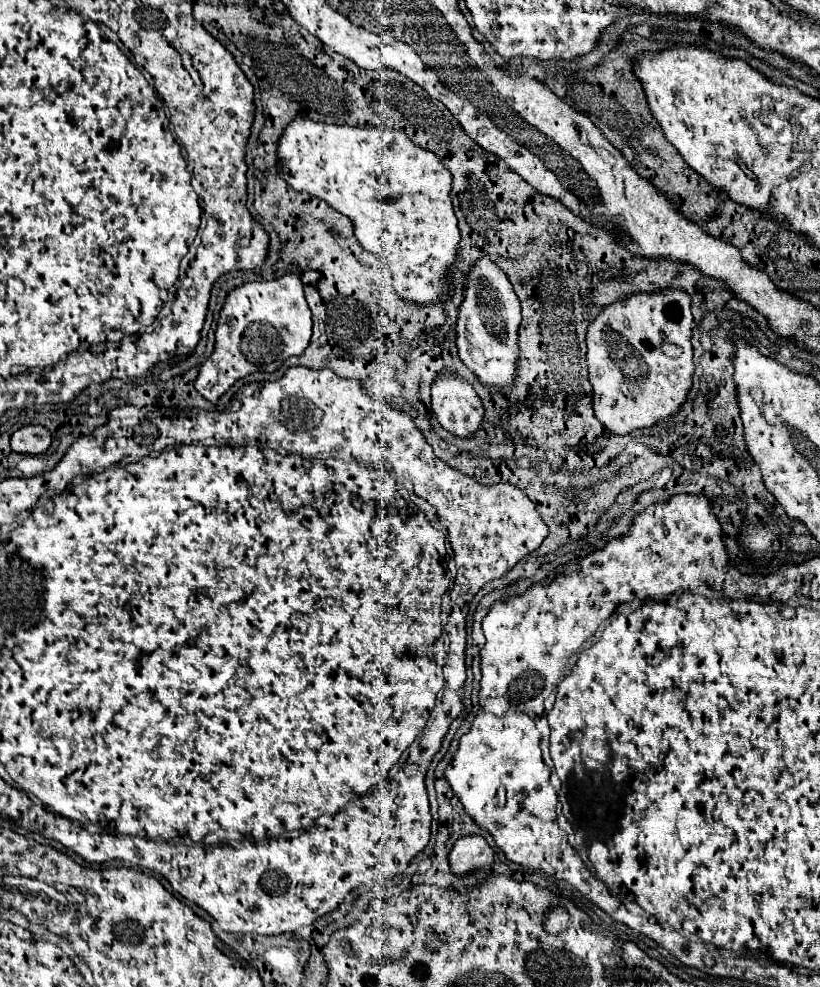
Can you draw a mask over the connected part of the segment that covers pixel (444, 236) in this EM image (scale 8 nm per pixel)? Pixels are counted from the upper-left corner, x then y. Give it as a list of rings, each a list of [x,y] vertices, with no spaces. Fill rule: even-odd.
[[[297,117],[295,121],[291,121],[285,129],[285,133],[281,135],[279,139],[279,165],[281,165],[281,177],[297,191],[305,191],[309,195],[315,195],[319,197],[321,201],[325,201],[329,207],[333,207],[335,211],[347,215],[353,223],[353,231],[355,231],[355,237],[359,239],[359,243],[363,245],[363,249],[367,249],[369,253],[373,253],[375,257],[379,257],[385,267],[391,271],[393,275],[393,289],[397,291],[397,295],[403,299],[403,301],[411,301],[411,303],[417,303],[417,305],[427,305],[427,303],[439,303],[439,301],[447,301],[451,297],[451,281],[445,279],[457,259],[457,253],[459,253],[459,241],[461,241],[461,233],[459,233],[459,227],[457,227],[457,217],[453,213],[453,203],[451,203],[451,173],[447,171],[447,167],[439,161],[439,157],[435,157],[435,153],[431,151],[425,151],[421,147],[417,147],[413,141],[407,141],[407,137],[403,137],[401,131],[391,131],[391,129],[383,129],[383,131],[377,131],[377,129],[359,129],[359,127],[349,127],[349,125],[323,125],[323,123],[315,123],[311,119],[303,119],[303,117]]]

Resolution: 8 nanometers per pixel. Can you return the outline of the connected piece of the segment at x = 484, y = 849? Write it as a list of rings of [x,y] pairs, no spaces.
[[[479,835],[461,837],[455,841],[451,853],[449,853],[449,865],[451,873],[465,875],[475,869],[489,867],[493,863],[493,849],[487,845],[487,841]]]

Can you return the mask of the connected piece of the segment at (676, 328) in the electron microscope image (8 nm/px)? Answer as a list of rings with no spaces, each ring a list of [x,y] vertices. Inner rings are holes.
[[[659,291],[659,293],[635,293],[625,301],[617,301],[605,307],[599,317],[587,329],[587,365],[589,379],[593,385],[593,409],[595,417],[615,435],[627,435],[635,429],[653,427],[673,415],[677,415],[687,399],[693,385],[693,315],[691,299],[685,291]],[[663,343],[673,343],[681,347],[679,357],[667,357],[661,351]]]

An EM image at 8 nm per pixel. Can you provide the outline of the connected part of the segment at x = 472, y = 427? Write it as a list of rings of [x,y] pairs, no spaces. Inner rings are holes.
[[[443,373],[431,389],[433,413],[455,437],[473,437],[483,421],[483,405],[473,387],[455,373]]]

